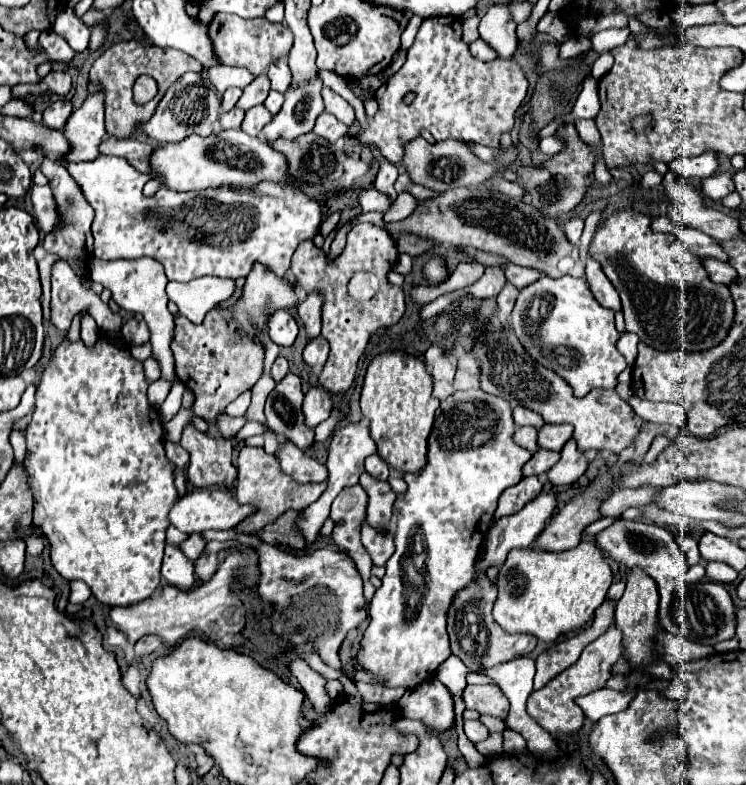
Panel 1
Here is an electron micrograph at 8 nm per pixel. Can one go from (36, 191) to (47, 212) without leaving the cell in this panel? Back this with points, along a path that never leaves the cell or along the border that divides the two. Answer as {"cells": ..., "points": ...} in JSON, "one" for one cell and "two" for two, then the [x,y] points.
{"cells":"one","points":[[41,215]]}

